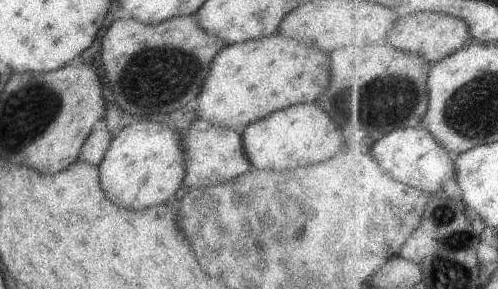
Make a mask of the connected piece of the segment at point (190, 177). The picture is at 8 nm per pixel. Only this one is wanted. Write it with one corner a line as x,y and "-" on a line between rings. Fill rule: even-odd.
193,126
182,127
182,151
185,158
183,184
189,189
208,188
224,184
237,176
254,170
243,151
240,130
226,127
210,127
207,130
196,130

